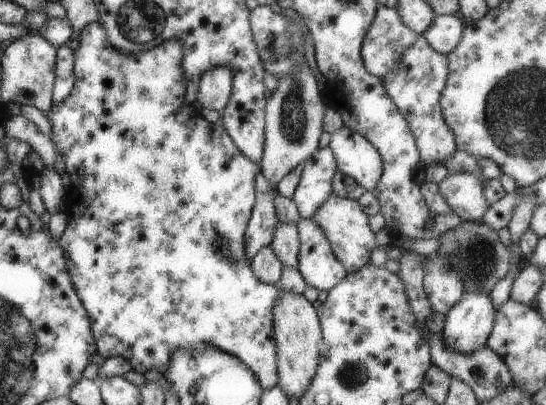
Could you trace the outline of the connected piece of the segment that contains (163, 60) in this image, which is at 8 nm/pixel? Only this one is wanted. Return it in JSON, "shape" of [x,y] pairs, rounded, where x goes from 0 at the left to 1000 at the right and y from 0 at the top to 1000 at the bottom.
{"shape":[[[178,52],[158,59],[147,74],[145,119],[132,128],[137,190],[134,217],[115,247],[97,254],[84,281],[93,319],[92,348],[103,375],[115,385],[117,420],[128,440],[114,501],[123,551],[104,598],[115,620],[117,654],[128,694],[156,758],[176,869],[192,886],[211,877],[231,884],[247,923],[262,923],[269,911],[288,911],[297,926],[308,906],[317,862],[352,867],[363,849],[375,847],[436,884],[469,928],[480,960],[495,960],[509,948],[504,842],[498,827],[498,756],[513,721],[502,704],[474,696],[463,681],[456,649],[447,642],[447,573],[465,501],[465,435],[474,425],[473,405],[452,395],[438,375],[412,326],[405,294],[390,304],[375,299],[335,244],[341,193],[332,163],[332,101],[306,96],[262,128],[236,133],[211,123],[194,101],[192,77]]]}

